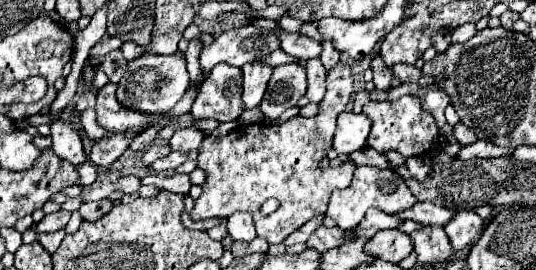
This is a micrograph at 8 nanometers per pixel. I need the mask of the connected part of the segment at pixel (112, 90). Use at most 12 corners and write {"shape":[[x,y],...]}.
{"shape":[[118,85],[98,93],[98,123],[110,133],[172,125],[196,127],[190,113],[140,113],[116,99]]}

